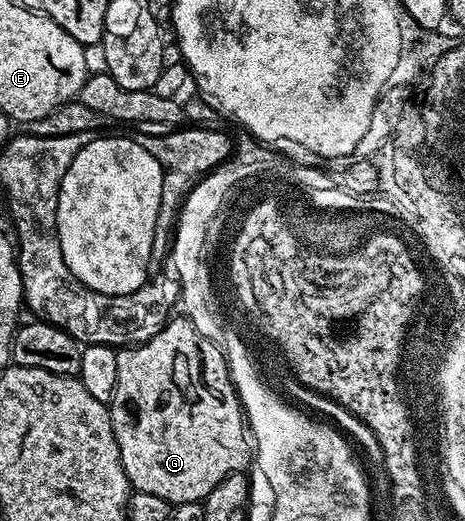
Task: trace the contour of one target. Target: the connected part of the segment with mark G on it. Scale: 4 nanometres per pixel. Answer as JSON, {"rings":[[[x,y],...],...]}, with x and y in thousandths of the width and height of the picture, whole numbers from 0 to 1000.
{"rings":[[[398,607],[368,608],[348,633],[335,637],[335,645],[327,645],[316,656],[301,656],[295,662],[254,672],[249,683],[249,752],[245,766],[232,777],[241,821],[249,829],[249,852],[258,860],[258,883],[267,891],[267,906],[275,914],[280,931],[290,942],[327,944],[327,952],[344,952],[344,960],[361,960],[370,967],[432,965],[434,958],[447,952],[447,944],[456,944],[456,937],[465,937],[465,929],[473,929],[473,921],[482,921],[495,910],[518,910],[540,893],[542,848],[533,839],[533,812],[520,793],[520,775],[512,768],[512,756],[495,727],[495,710],[486,702],[488,689],[488,681],[471,674],[456,653],[434,645],[415,628],[409,612]]]}

